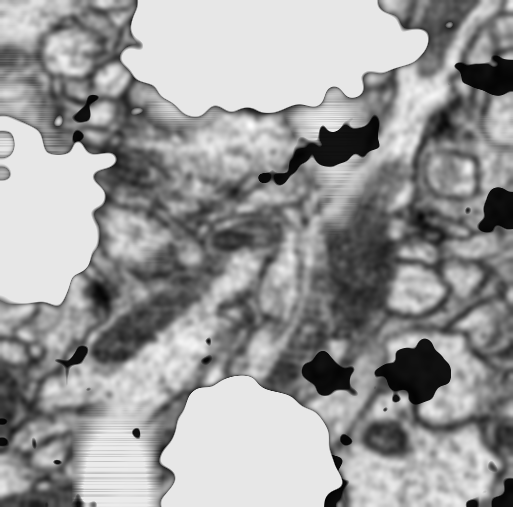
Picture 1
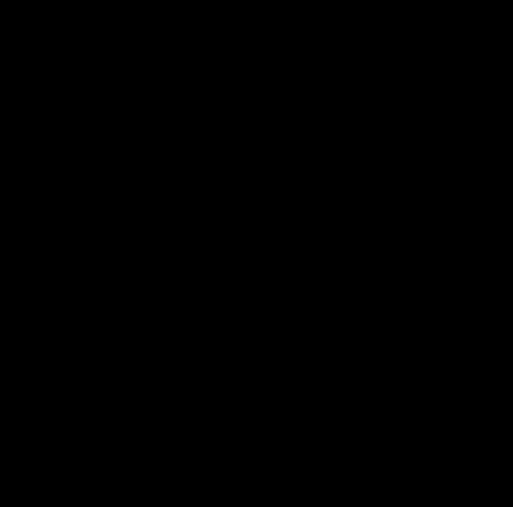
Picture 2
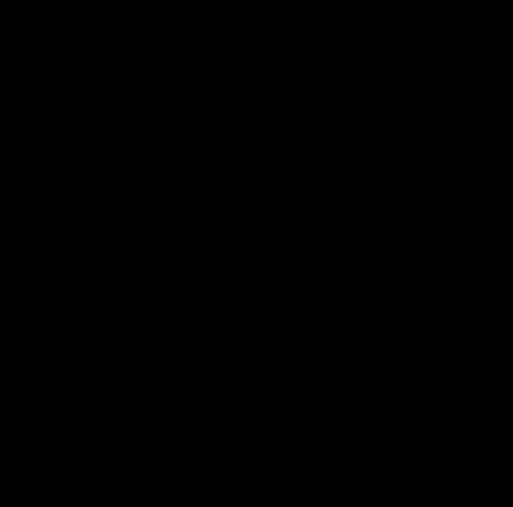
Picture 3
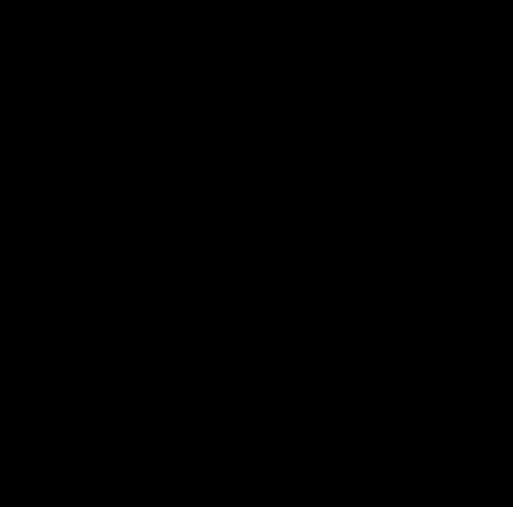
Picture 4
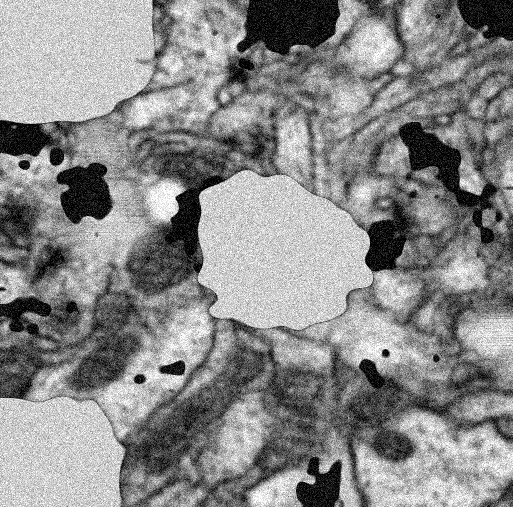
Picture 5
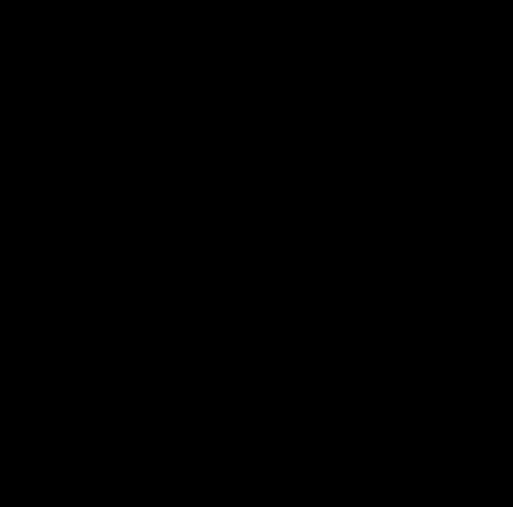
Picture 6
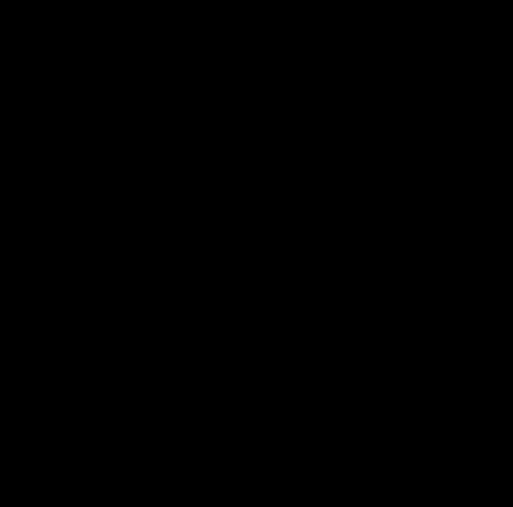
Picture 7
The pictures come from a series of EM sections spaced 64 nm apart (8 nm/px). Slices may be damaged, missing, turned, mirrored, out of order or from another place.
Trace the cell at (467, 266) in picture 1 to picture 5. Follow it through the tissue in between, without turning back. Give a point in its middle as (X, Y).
(431, 317)

